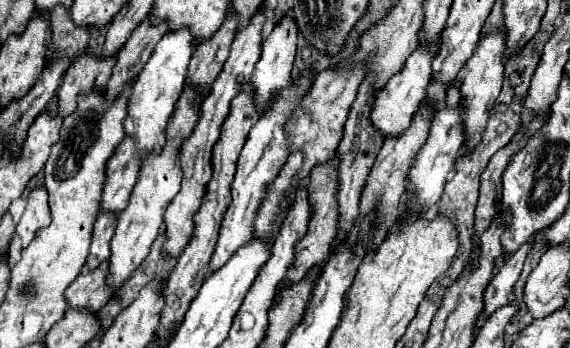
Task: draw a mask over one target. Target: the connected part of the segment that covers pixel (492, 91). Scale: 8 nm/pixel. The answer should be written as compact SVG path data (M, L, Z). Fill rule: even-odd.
M503 29L495 31L487 37L483 37L473 53L473 57L467 61L465 65L465 77L463 83L459 87L461 93L461 119L463 119L463 135L465 135L465 153L471 153L483 137L483 129L487 127L487 119L489 119L489 111L495 103L495 99L499 97L501 91L501 83L503 83Z

